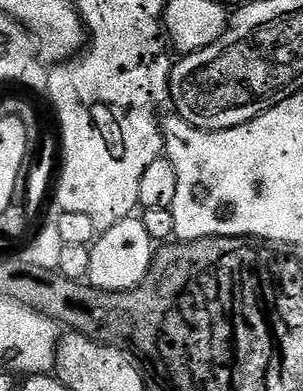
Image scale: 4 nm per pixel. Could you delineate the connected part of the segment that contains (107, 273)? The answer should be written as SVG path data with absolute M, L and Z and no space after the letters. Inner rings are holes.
M134 215L126 216L117 226L98 233L94 244L90 245L89 274L86 283L97 290L106 292L131 292L148 283L152 275L151 263L157 260L157 241L149 238L145 222ZM156 248L156 250L155 250Z

